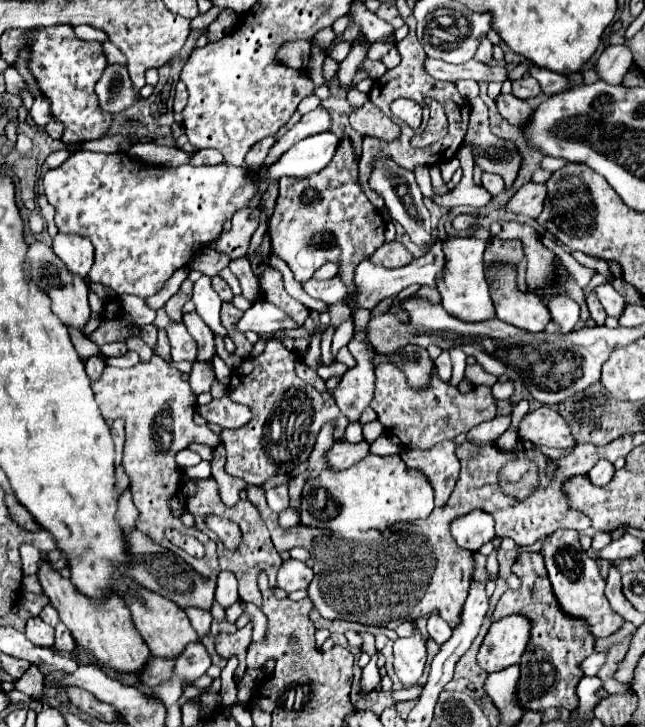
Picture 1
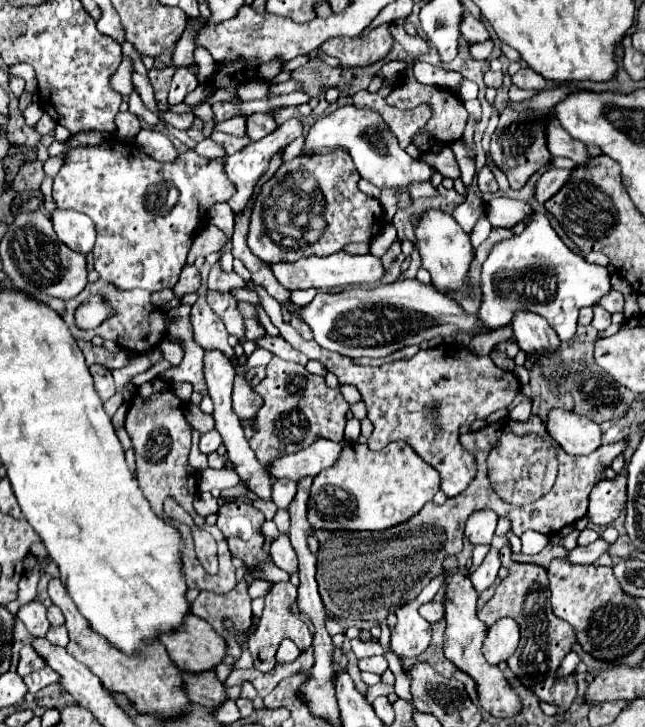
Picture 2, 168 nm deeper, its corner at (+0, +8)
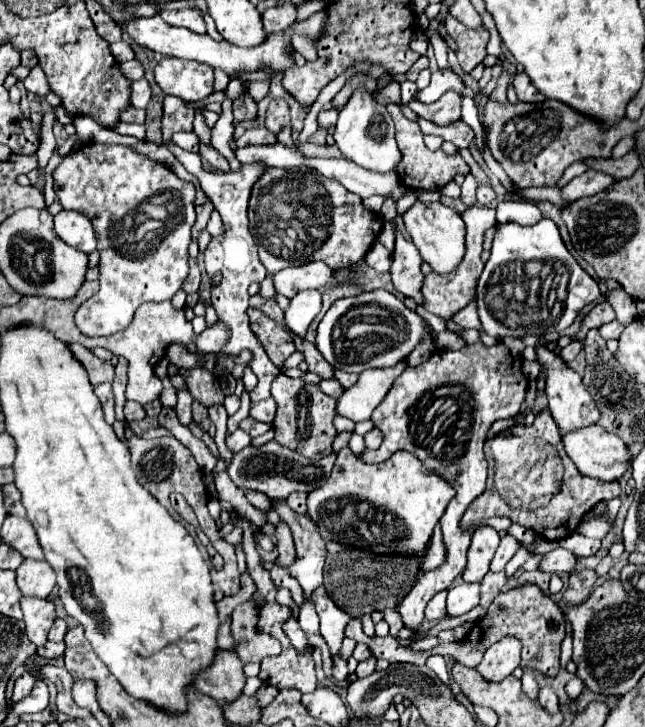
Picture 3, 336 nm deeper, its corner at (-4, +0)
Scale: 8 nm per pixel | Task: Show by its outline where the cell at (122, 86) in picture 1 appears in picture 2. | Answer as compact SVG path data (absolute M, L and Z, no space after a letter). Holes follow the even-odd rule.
M123 58L121 66L117 68L117 72L113 74L113 80L111 80L113 88L115 88L119 94L129 96L129 94L133 92L133 80L131 80L131 74L133 74L133 72L135 72L133 60L131 60L131 58Z

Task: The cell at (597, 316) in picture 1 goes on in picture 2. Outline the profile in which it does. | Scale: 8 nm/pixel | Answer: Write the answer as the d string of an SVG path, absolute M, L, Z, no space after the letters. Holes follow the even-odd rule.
M593 306L593 310L595 310L595 318L593 318L591 326L597 328L597 330L605 330L605 328L609 328L609 324L611 324L611 314L605 312L605 310L599 308L599 306Z

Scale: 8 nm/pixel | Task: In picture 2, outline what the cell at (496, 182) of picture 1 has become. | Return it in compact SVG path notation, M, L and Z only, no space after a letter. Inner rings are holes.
M485 166L485 168L477 174L477 186L479 186L479 190L481 190L483 194L487 194L487 192L497 192L497 190L499 190L497 180L495 180L495 176L491 174L489 166Z

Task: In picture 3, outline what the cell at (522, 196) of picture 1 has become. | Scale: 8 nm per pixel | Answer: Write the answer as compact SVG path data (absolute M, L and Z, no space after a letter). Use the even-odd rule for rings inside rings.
M587 170L581 176L573 178L567 186L561 188L561 198L563 198L565 204L571 204L577 198L593 196L601 190L607 190L613 182L615 182L613 176L607 176L607 174L601 174L601 172L595 172L595 170Z

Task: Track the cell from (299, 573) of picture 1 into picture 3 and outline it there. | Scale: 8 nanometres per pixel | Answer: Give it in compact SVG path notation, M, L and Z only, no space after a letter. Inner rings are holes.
M281 522L279 526L277 526L277 532L275 532L275 536L277 536L277 544L275 544L275 548L277 548L277 552L279 552L279 556L277 556L277 560L273 562L273 566L281 566L281 568L289 568L289 564L293 564L293 560L295 560L295 546L293 546L293 538L291 538L291 530L289 530L289 526L285 526L285 522Z

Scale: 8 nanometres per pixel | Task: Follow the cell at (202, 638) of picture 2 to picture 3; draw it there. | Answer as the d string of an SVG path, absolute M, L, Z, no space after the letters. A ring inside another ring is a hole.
M217 648L213 664L193 676L193 686L215 700L235 700L245 686L243 662L233 650Z

